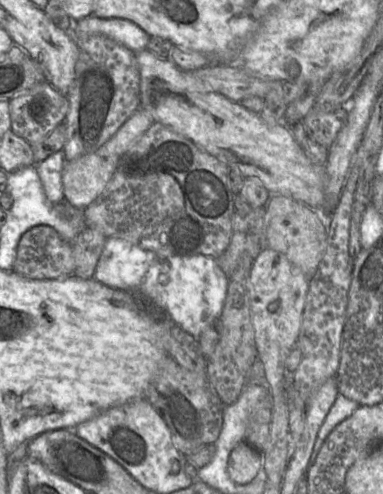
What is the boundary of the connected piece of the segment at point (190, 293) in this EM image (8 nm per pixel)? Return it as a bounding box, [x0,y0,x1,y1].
[94,237,228,338]

